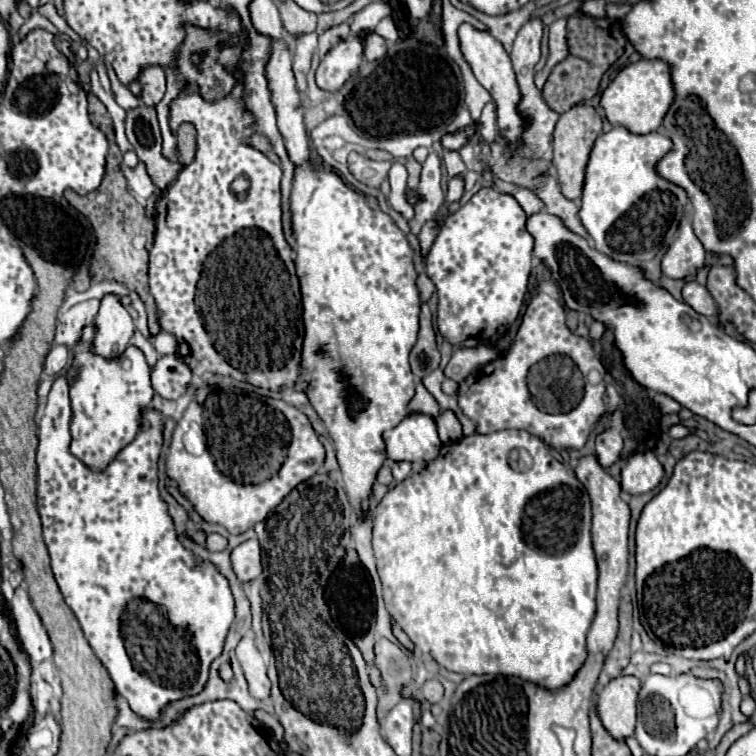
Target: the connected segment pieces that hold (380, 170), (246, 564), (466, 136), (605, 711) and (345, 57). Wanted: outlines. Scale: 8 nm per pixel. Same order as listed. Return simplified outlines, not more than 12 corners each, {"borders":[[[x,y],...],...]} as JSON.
{"borders":[[[351,152],[347,166],[359,182],[379,188],[391,162]],[[257,538],[233,548],[231,564],[241,582],[257,578],[261,546]],[[469,124],[441,136],[445,150],[459,150],[469,144],[477,124]],[[617,676],[597,696],[617,740],[633,736],[639,678]],[[363,40],[333,46],[317,68],[323,90],[339,90],[363,62]]]}

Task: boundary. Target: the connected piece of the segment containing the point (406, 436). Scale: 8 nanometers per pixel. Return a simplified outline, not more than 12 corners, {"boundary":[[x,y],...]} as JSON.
{"boundary":[[405,416],[383,438],[395,462],[431,462],[441,448],[435,420]]}

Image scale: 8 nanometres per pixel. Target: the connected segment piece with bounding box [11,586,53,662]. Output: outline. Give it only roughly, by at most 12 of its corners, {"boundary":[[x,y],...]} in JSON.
{"boundary":[[25,586],[15,588],[11,614],[31,662],[53,656],[49,636]]}

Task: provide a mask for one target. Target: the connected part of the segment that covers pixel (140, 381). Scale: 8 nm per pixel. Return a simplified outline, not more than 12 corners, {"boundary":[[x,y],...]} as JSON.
{"boundary":[[137,346],[67,368],[69,450],[103,470],[141,428],[153,388]]}

